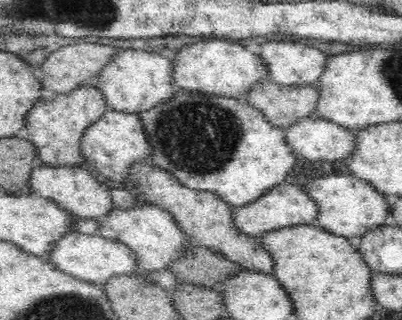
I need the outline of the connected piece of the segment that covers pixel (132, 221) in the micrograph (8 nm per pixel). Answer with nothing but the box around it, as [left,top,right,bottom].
[97,204,190,270]

